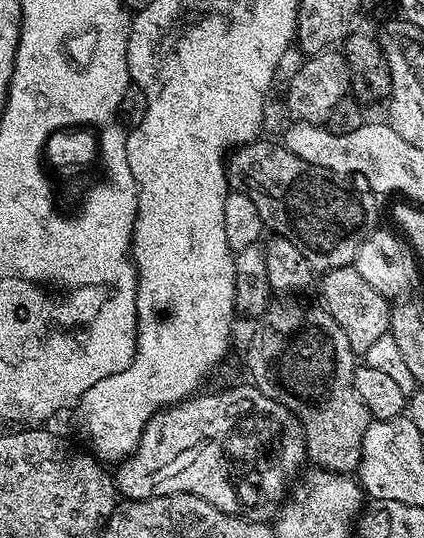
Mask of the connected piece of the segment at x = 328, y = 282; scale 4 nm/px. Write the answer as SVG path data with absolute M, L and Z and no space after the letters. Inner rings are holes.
M355 266L339 267L323 272L320 283L320 295L323 306L338 321L342 333L346 333L346 341L350 341L350 349L355 351L357 356L362 357L378 337L389 334L392 326L392 307L389 300L373 289L356 271Z

